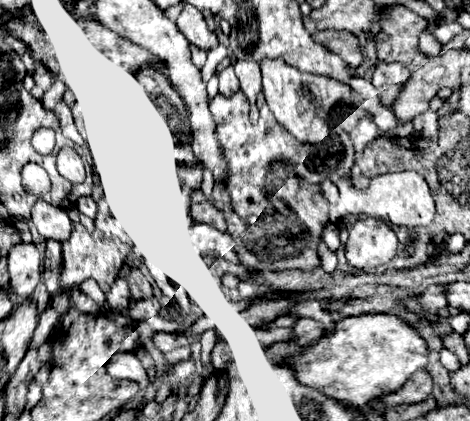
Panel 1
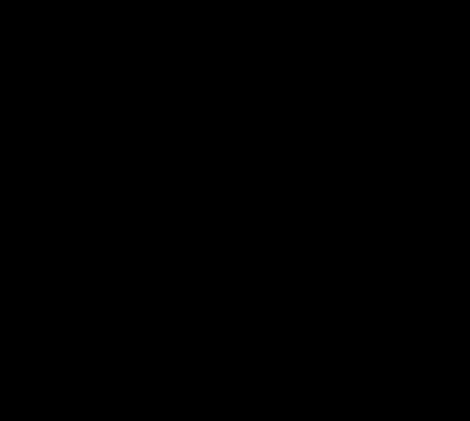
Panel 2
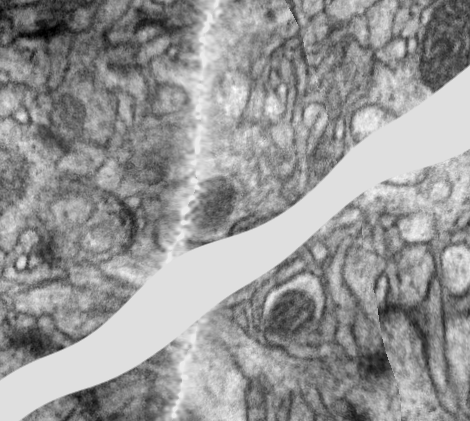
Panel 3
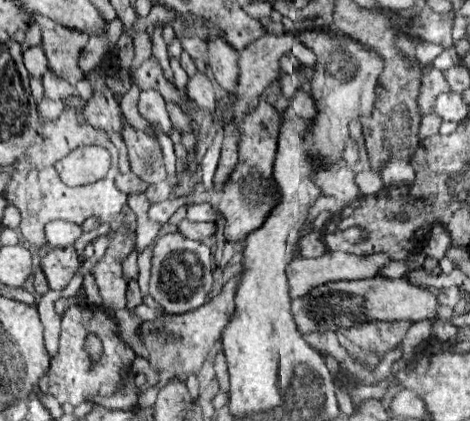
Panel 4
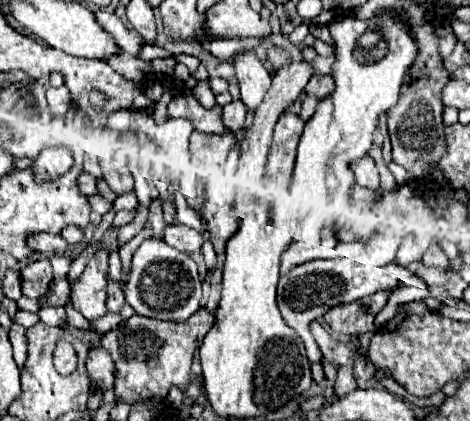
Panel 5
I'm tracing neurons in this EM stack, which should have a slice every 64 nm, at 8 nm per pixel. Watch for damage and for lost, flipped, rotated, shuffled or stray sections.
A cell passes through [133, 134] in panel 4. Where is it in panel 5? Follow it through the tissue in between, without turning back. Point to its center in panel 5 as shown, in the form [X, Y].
[120, 179]

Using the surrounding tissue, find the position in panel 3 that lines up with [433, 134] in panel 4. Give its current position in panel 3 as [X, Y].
[35, 124]

